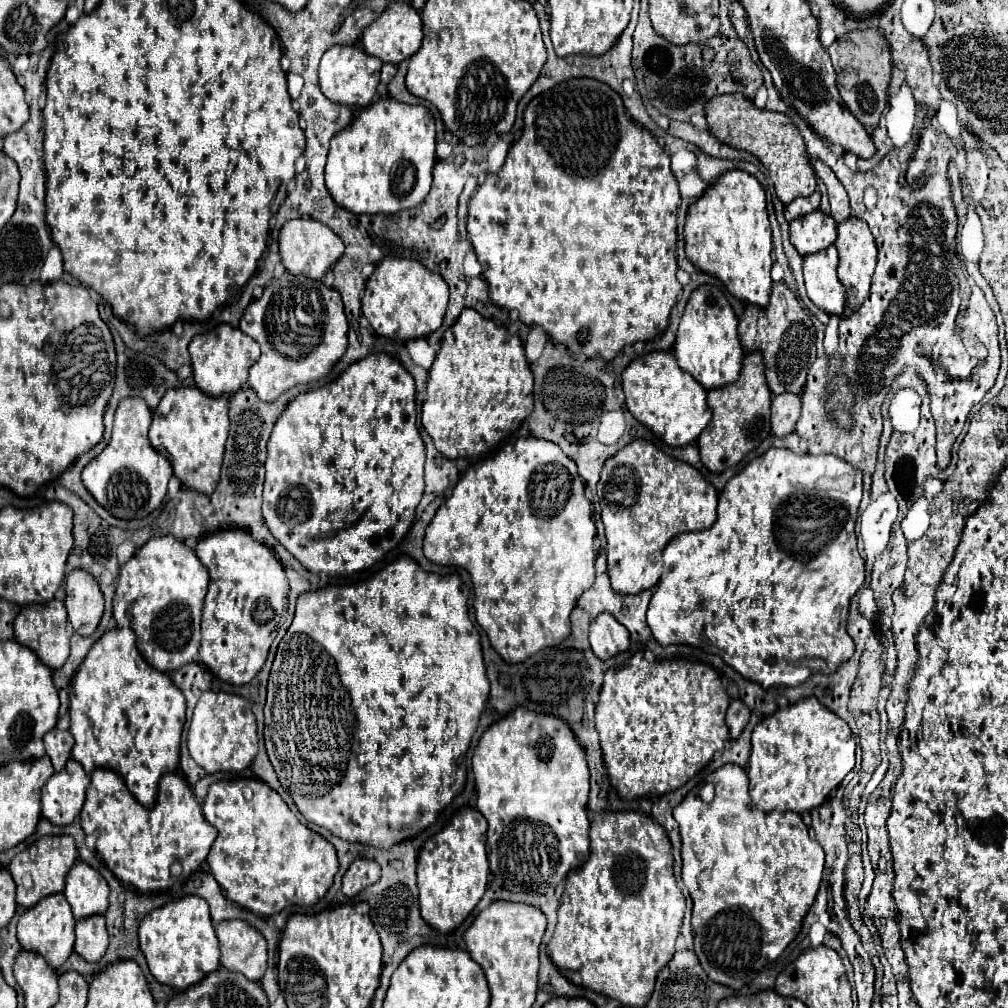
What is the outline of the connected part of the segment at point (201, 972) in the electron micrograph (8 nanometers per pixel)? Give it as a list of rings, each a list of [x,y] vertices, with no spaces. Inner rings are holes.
[[[183,896],[147,914],[139,926],[139,946],[155,980],[177,990],[191,988],[219,966],[219,944],[209,904],[199,896]]]

